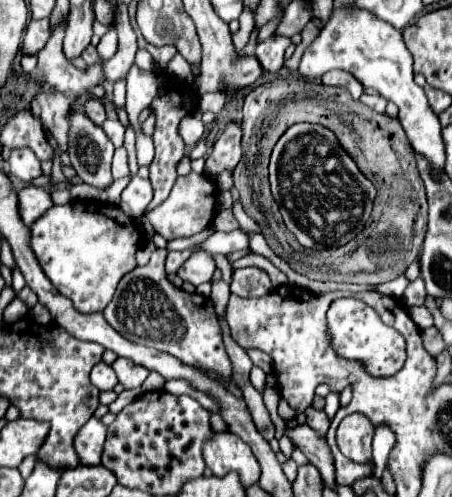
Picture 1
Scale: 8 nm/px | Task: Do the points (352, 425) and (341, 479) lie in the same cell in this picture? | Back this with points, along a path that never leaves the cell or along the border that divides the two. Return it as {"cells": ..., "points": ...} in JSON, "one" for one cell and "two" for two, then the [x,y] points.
{"cells":"two","points":[[338,445],[340,451],[346,457],[349,457],[352,461],[360,463],[372,461]]}

